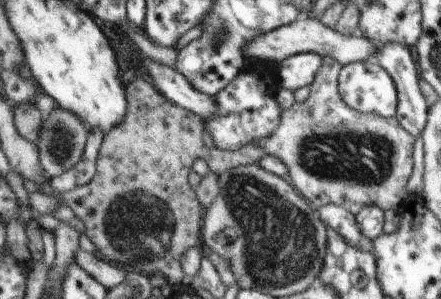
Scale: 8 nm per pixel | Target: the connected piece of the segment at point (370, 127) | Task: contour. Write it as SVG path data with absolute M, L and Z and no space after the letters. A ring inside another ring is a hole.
M323 56L321 65L309 85L307 99L283 110L282 121L278 123L277 129L255 143L265 153L283 162L295 191L308 199L316 209L327 204L343 205L351 214L356 214L363 206L370 205L383 211L395 209L403 201L401 195L405 197L405 183L411 173L413 137L402 128L395 117L385 119L373 114L362 114L349 107L338 91L338 73L342 66L338 60Z

